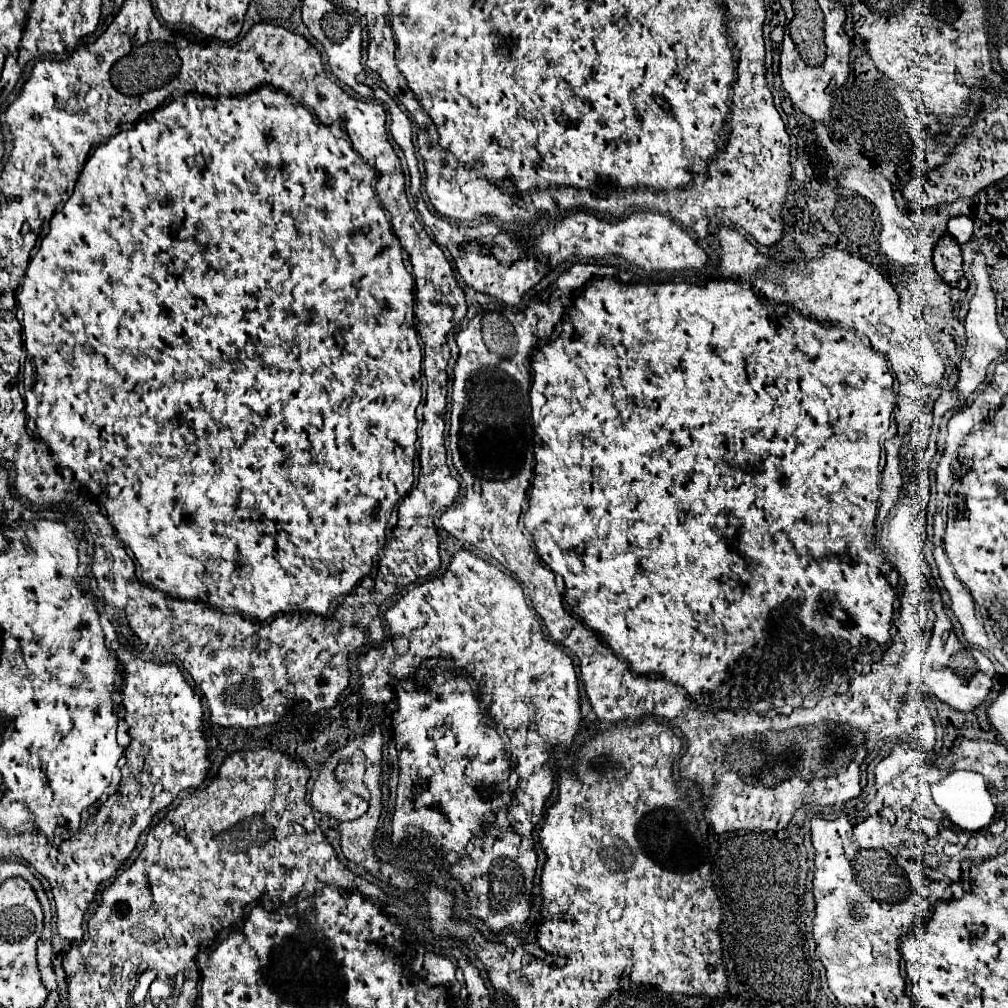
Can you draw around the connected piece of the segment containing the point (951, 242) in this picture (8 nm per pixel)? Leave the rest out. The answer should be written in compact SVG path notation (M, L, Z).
M945 234L935 250L933 250L933 264L935 270L939 272L939 276L953 288L965 290L967 288L967 278L963 276L963 258L961 258L961 250L955 242L955 238L951 238L949 234Z

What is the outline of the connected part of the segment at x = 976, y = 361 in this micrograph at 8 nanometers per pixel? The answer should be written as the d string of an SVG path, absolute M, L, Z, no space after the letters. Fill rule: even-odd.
M981 252L975 254L973 258L973 278L977 282L977 292L975 296L971 298L971 304L969 304L969 314L967 314L967 320L965 320L965 330L967 330L967 346L965 346L965 354L963 354L963 362L969 366L969 378L958 378L957 390L965 396L971 395L975 386L979 386L983 380L985 380L985 370L987 366L1003 356L1007 352L1007 340L1005 336L1001 334L999 330L999 324L997 324L997 316L995 316L995 292L989 284L989 276L987 276L987 270L985 270L985 256Z

